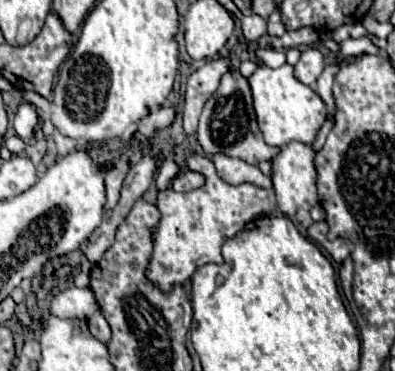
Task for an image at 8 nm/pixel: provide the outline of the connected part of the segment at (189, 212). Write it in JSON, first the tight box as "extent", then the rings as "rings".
{"extent":[146,155,278,293],"rings":[[[190,155],[184,165],[192,171],[204,173],[206,183],[188,193],[176,193],[170,189],[158,193],[156,207],[160,211],[160,221],[150,235],[154,249],[146,267],[146,277],[164,293],[172,291],[174,285],[188,283],[198,267],[220,263],[220,249],[226,239],[240,233],[256,217],[276,213],[278,209],[274,189],[264,189],[252,183],[230,185],[218,175],[214,163],[204,155]]]}

